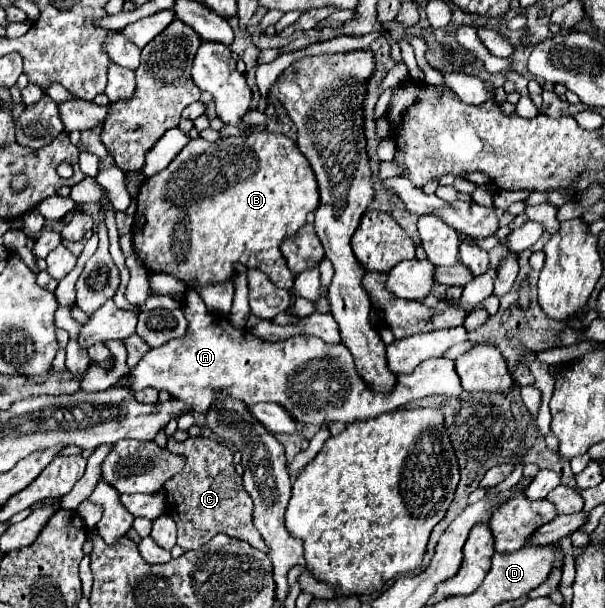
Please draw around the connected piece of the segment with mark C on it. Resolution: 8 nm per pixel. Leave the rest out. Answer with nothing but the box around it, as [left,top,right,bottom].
[166,437,268,551]

